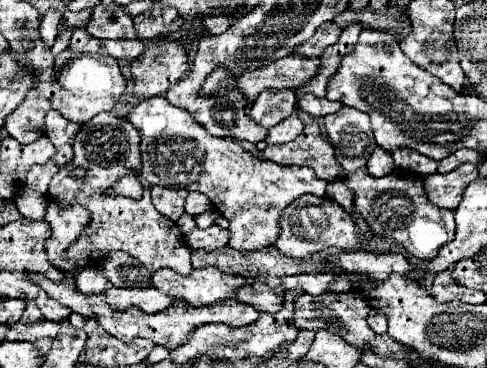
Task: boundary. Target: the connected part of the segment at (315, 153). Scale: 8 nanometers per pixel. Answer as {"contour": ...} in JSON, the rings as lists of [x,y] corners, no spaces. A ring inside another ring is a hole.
{"contour":[[[316,122],[306,124],[306,130],[302,130],[296,140],[268,146],[266,150],[258,152],[258,156],[280,166],[308,166],[316,172],[316,176],[328,182],[346,178],[344,168],[336,162],[334,146],[322,136]]]}

